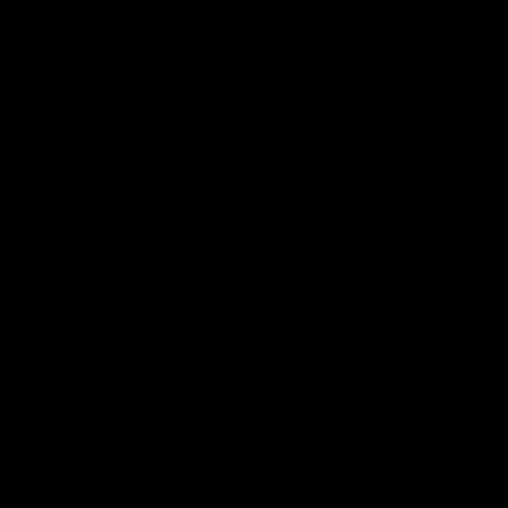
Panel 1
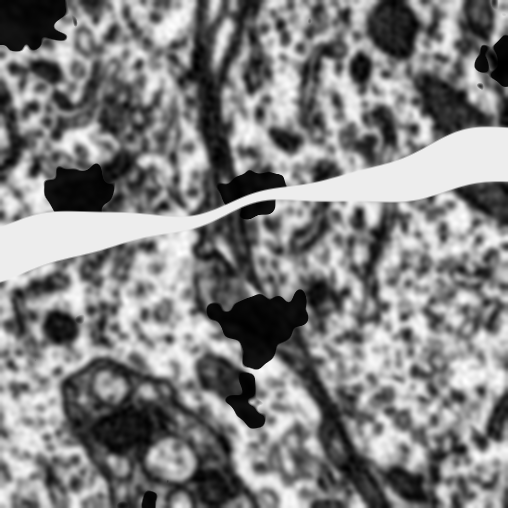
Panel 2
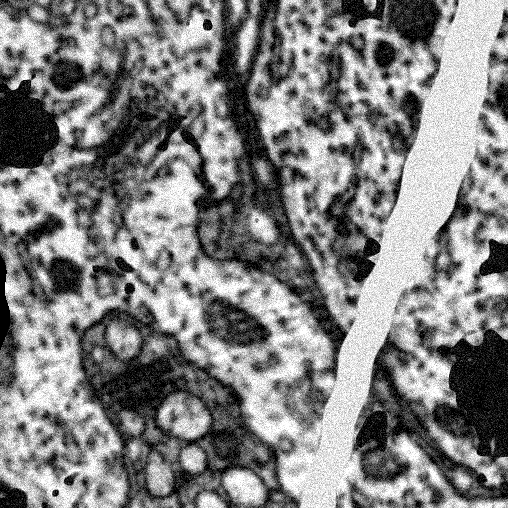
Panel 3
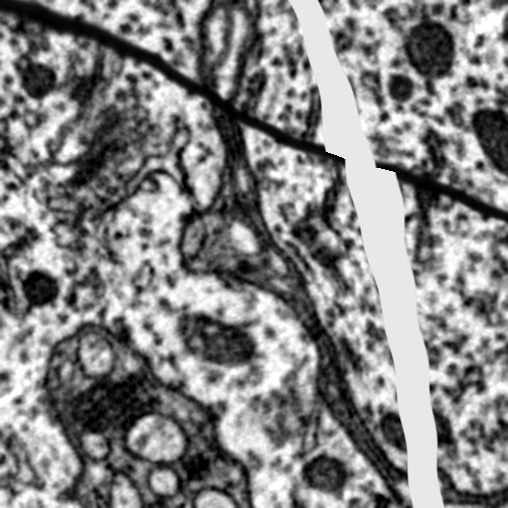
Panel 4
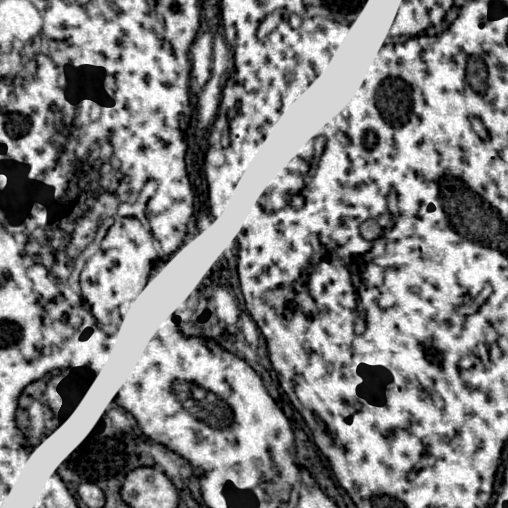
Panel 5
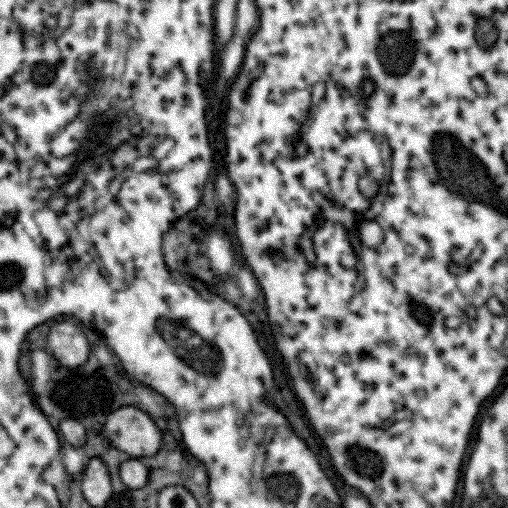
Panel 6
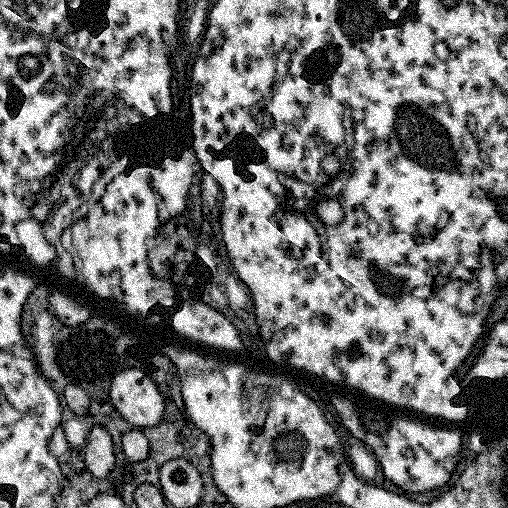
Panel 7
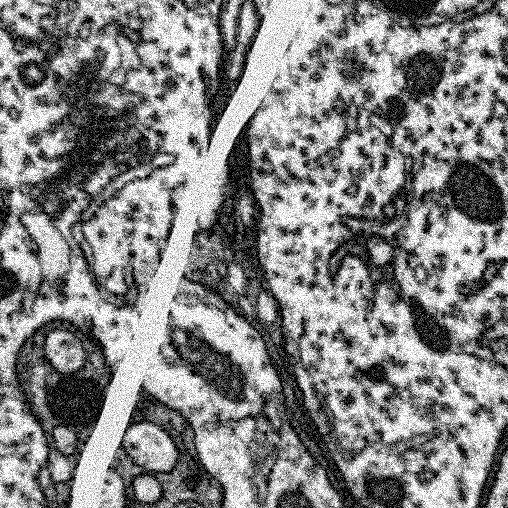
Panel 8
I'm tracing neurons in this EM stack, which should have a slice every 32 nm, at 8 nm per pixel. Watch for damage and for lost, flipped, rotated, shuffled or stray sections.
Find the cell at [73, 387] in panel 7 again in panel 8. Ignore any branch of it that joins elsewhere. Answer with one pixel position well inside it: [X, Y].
[66, 441]

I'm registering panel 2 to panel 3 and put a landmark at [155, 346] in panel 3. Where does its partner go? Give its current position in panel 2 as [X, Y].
[145, 393]

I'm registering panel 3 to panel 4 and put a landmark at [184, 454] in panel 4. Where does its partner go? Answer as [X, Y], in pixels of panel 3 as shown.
[212, 431]

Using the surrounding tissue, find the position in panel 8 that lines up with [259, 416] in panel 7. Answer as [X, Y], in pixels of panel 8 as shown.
[266, 472]

